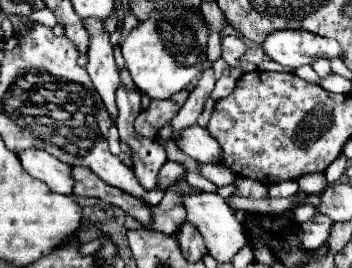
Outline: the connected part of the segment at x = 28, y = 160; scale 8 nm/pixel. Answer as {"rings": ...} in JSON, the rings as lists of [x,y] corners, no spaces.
{"rings":[[[24,149],[24,153],[18,153],[18,159],[26,173],[30,173],[34,179],[44,181],[54,193],[72,193],[74,179],[70,175],[70,165],[58,161],[56,157],[40,149]]]}

